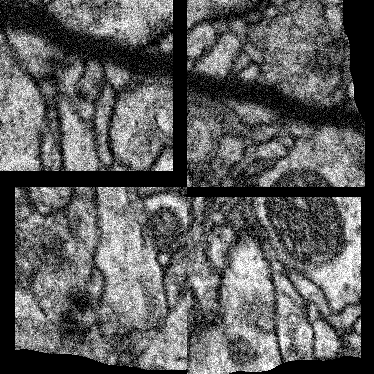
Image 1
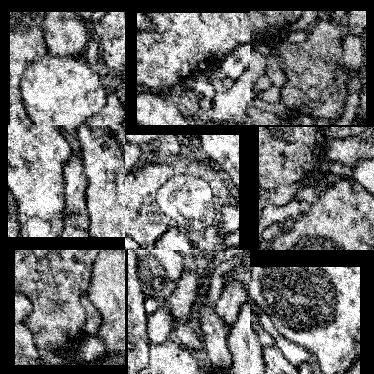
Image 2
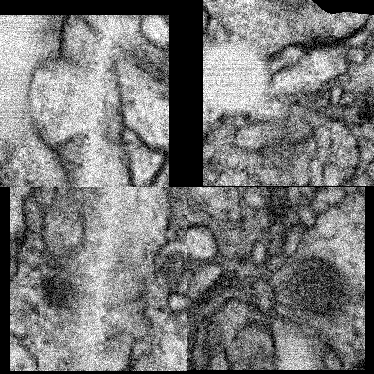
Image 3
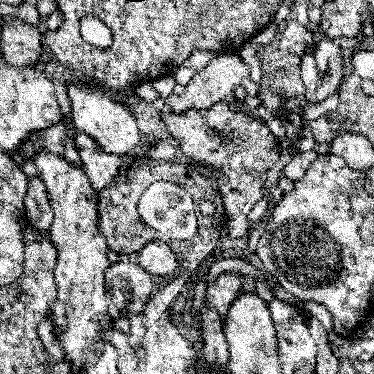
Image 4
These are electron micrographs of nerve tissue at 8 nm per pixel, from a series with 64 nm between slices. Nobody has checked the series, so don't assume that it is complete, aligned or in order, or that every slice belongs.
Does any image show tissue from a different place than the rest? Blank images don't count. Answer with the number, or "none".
none

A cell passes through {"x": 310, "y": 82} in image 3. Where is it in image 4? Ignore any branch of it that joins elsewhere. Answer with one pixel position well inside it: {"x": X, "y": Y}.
{"x": 218, "y": 79}

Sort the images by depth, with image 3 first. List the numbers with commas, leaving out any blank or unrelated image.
3, 4, 2, 1

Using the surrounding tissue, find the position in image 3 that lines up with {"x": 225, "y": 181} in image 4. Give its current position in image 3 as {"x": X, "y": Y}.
{"x": 299, "y": 178}

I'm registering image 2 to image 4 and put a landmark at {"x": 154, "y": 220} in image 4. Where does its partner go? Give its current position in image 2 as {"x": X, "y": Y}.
{"x": 174, "y": 209}

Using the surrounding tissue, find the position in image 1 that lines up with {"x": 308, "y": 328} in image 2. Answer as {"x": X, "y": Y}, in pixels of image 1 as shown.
{"x": 315, "y": 259}

